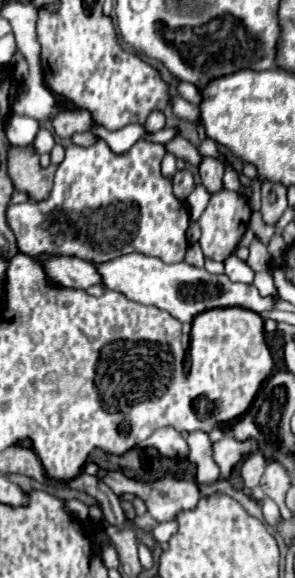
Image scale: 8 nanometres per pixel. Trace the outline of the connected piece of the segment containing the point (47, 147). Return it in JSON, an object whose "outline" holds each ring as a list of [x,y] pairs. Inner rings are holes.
{"outline":[[[40,128],[38,130],[38,134],[36,134],[36,138],[32,140],[32,148],[38,152],[38,154],[48,154],[50,150],[52,150],[52,146],[54,146],[56,142],[54,142],[54,136],[52,136],[52,132],[48,132],[48,130],[44,130],[44,128]]]}

